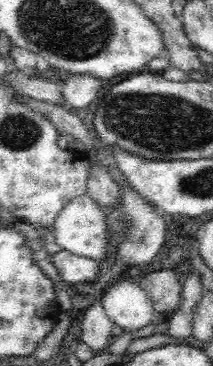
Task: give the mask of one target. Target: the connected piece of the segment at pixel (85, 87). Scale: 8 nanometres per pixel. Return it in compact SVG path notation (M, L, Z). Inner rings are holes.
M71 74L64 83L63 95L70 106L83 112L94 100L101 97L102 79L92 74Z

